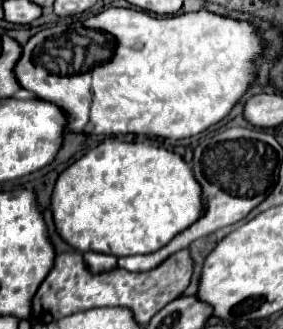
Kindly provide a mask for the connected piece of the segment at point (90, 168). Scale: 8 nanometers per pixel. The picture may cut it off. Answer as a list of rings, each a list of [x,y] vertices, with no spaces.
[[[105,139],[65,169],[53,191],[53,217],[61,237],[77,251],[97,251],[115,257],[147,255],[165,247],[175,235],[191,227],[203,215],[203,191],[185,159],[149,143],[117,143]]]

